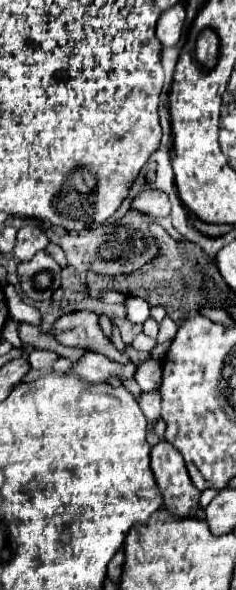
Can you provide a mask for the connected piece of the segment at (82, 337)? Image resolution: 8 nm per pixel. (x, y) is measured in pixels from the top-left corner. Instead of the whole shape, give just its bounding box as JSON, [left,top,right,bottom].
[54,311,130,364]

